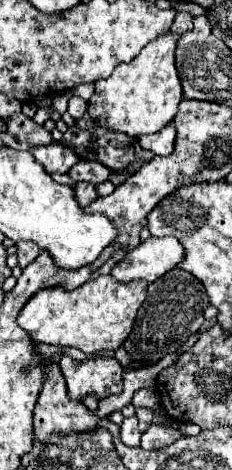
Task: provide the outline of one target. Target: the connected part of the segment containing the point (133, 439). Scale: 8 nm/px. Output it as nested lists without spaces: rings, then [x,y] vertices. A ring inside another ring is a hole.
[[[125,418],[121,424],[121,440],[127,446],[139,446],[139,438],[141,438],[141,432],[137,428],[137,418]]]

